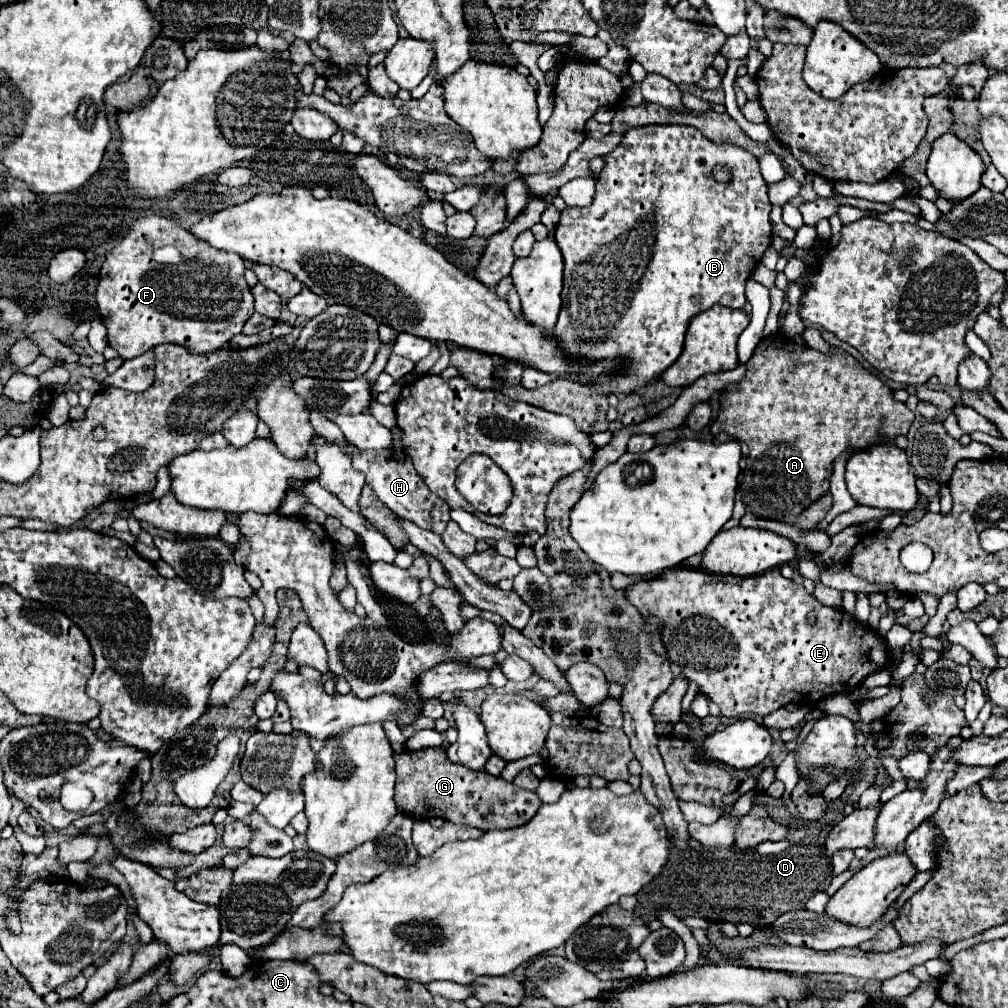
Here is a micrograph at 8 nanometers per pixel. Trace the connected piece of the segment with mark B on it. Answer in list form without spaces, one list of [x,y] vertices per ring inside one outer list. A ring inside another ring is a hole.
[[[645,125],[639,129],[629,129],[623,135],[621,145],[605,155],[605,169],[599,173],[597,183],[595,183],[595,197],[593,203],[589,207],[581,207],[581,209],[565,209],[559,225],[555,229],[555,239],[557,245],[561,247],[563,259],[565,259],[565,285],[563,285],[563,307],[559,313],[559,321],[555,325],[555,333],[557,333],[557,341],[561,343],[561,347],[567,351],[567,355],[571,355],[579,365],[587,365],[587,361],[597,361],[597,359],[613,359],[613,357],[625,357],[627,363],[619,369],[621,373],[615,375],[603,375],[601,379],[595,379],[593,387],[603,393],[615,393],[617,397],[623,397],[631,391],[637,391],[641,387],[645,387],[647,383],[651,383],[653,379],[659,377],[659,373],[663,373],[667,367],[671,367],[677,357],[681,355],[683,349],[683,339],[685,339],[685,331],[689,327],[689,321],[699,315],[701,311],[713,307],[713,305],[727,305],[727,307],[735,307],[735,309],[743,309],[743,305],[747,303],[745,299],[745,283],[751,275],[751,271],[757,267],[757,263],[761,263],[761,257],[765,253],[765,249],[771,245],[771,235],[773,235],[773,227],[771,227],[771,203],[767,197],[767,183],[763,181],[761,173],[759,173],[759,161],[755,157],[751,157],[751,153],[747,153],[745,149],[739,149],[737,145],[715,145],[711,141],[707,141],[707,137],[703,137],[703,133],[699,133],[699,129],[689,127],[689,125]],[[715,165],[727,165],[733,173],[733,181],[731,183],[717,183],[711,175],[711,169]]]

